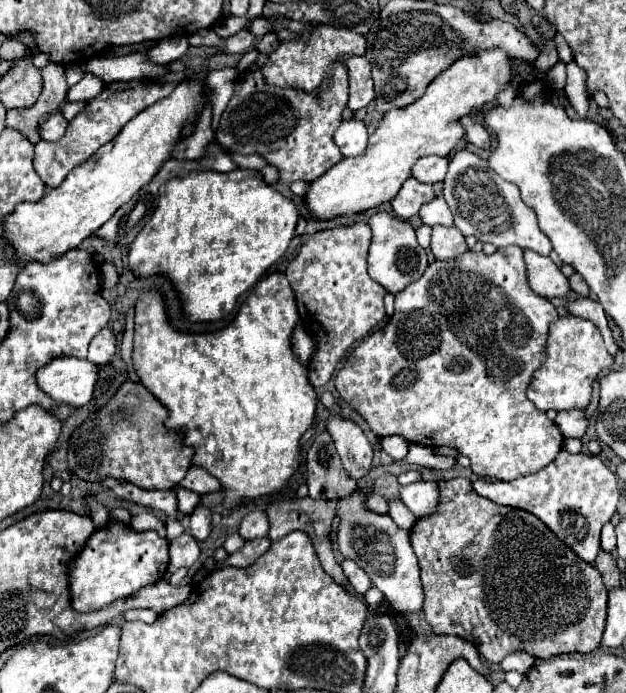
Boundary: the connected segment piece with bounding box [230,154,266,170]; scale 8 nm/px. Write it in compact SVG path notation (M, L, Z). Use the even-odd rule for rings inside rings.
M230 154L232 156L232 160L234 162L238 162L242 168L256 168L256 170L260 170L260 168L264 168L266 166L266 160L260 160L260 158L256 158L256 156L236 156L236 154Z

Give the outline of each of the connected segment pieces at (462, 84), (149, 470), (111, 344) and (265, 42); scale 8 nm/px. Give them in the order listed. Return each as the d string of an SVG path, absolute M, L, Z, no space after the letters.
M482 50L476 56L466 56L466 58L458 58L458 62L454 62L454 66L450 66L448 70L440 72L434 82L430 82L430 86L426 88L424 96L410 104L408 108L402 110L390 110L384 114L380 126L370 134L368 146L360 156L354 158L342 158L338 164L334 164L326 174L318 176L314 182L310 182L308 192L304 194L304 208L308 210L312 220L332 220L336 216L356 216L362 212L368 212L384 202L390 202L398 190L402 188L402 184L410 178L410 168L414 166L414 162L418 158L424 156L448 156L464 138L466 130L460 124L462 116L474 116L476 112L482 112L482 108L486 104L490 104L492 100L496 100L496 94L500 90L504 90L512 78L514 78L514 66L512 66L512 56L506 54L504 50Z
M124 382L116 396L102 406L98 412L94 412L78 430L74 430L68 446L68 464L70 470L88 482L100 482L104 476L112 476L118 480L128 480L140 488L146 490L170 490L182 482L186 476L194 450L184 446L180 436L166 430L164 418L168 416L168 410L144 388L140 382Z
M102 328L90 342L90 350L88 350L88 360L98 362L98 364L108 364L112 360L116 352L116 336L112 332L112 328Z
M268 32L268 34L264 34L260 40L258 40L258 44L256 44L256 50L258 50L258 54L270 54L270 52L274 52L276 50L276 46L278 46L278 36L274 34L274 32Z

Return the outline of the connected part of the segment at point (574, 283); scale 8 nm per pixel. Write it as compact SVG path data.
M572 274L568 280L570 280L570 288L572 288L578 296L588 296L588 294L590 294L590 288L586 286L586 282L582 282L582 276L580 276L580 274Z

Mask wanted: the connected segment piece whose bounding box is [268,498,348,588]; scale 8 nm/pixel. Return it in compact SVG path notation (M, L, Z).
M296 498L296 500L282 500L282 502L278 502L276 506L268 508L268 522L270 522L268 538L270 538L272 542L276 542L276 540L280 540L284 534L288 534L288 532L292 532L292 530L302 530L302 532L306 532L306 534L310 536L310 540L312 540L312 546L314 546L314 550L316 550L316 554L318 554L324 570L326 570L340 586L346 588L346 586L348 586L348 578L346 578L346 574L342 572L340 564L338 564L336 558L334 558L334 548L332 548L332 538L330 538L330 534L332 534L332 522L334 522L334 518L336 518L337 507L338 499L312 500L312 498L302 498L302 500L300 500L300 498Z

